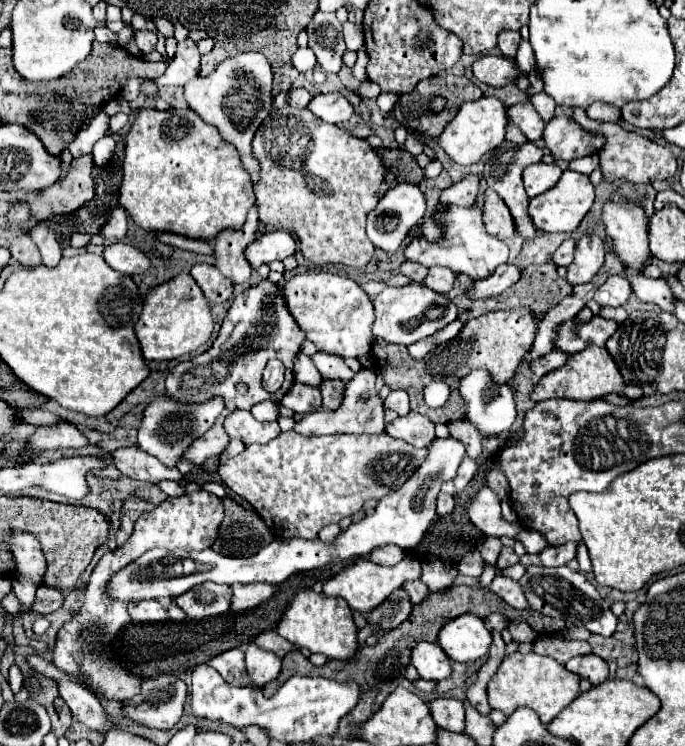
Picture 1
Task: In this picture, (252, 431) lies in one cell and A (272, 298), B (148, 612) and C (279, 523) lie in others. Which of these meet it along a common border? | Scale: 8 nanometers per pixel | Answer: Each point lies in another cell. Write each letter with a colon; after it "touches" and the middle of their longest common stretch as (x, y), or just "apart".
A: touches (225, 428)
B: apart
C: touches (248, 445)

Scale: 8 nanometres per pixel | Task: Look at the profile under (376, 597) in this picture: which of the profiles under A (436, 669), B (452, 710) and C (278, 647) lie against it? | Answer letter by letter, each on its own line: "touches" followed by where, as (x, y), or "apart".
A: apart
B: apart
C: apart

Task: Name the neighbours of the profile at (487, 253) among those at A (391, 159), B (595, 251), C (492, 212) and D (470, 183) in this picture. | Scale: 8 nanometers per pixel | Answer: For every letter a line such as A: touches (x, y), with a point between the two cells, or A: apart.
A: apart
B: apart
C: touches (485, 228)
D: touches (456, 205)

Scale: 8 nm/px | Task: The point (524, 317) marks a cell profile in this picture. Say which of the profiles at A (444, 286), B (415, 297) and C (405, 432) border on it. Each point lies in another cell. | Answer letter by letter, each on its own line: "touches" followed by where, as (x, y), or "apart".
A: apart
B: touches (390, 342)
C: touches (422, 414)

